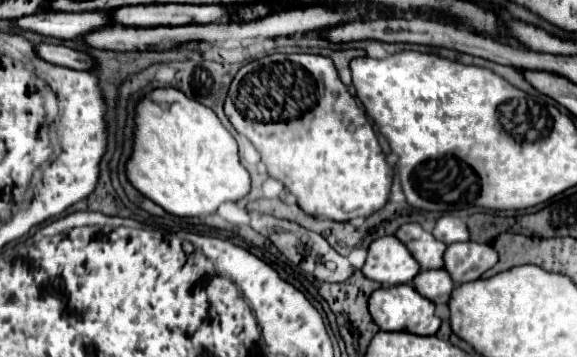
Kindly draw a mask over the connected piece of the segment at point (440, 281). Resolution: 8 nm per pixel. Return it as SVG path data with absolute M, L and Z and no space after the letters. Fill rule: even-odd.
M430 269L418 273L418 277L414 279L414 287L422 297L438 305L450 301L450 295L454 291L454 281L446 269Z

